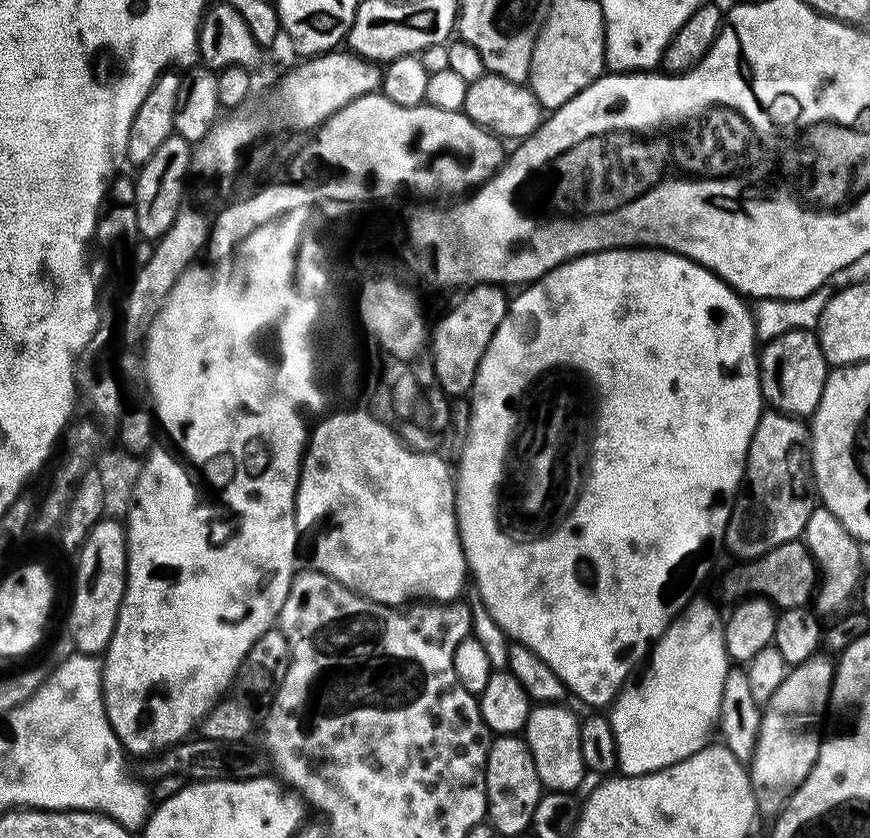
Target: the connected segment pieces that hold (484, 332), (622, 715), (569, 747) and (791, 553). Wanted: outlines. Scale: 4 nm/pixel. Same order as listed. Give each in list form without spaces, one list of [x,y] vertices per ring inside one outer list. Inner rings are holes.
[[[499,284],[471,285],[465,296],[431,329],[430,352],[436,357],[436,383],[449,398],[467,397],[471,393],[478,366],[510,307],[510,296],[504,292],[507,291]]]
[[[689,599],[683,612],[652,645],[642,668],[644,676],[637,675],[631,682],[625,683],[610,705],[607,717],[618,746],[618,768],[625,776],[641,776],[657,772],[666,766],[674,766],[682,762],[682,758],[698,754],[698,750],[706,747],[717,731],[722,686],[726,686],[726,674],[730,667],[724,641],[724,620],[722,612],[720,616],[719,610],[710,601],[696,599]]]
[[[563,703],[536,704],[529,711],[528,721],[522,729],[523,739],[528,741],[528,749],[534,758],[541,785],[545,789],[553,788],[556,794],[572,794],[586,777],[580,745],[580,720],[564,707]]]
[[[800,540],[779,544],[774,550],[741,563],[739,566],[741,568],[726,573],[724,581],[720,584],[728,602],[735,601],[745,594],[751,594],[772,601],[780,610],[803,608],[809,603],[818,584],[818,569],[808,552],[808,545]]]

